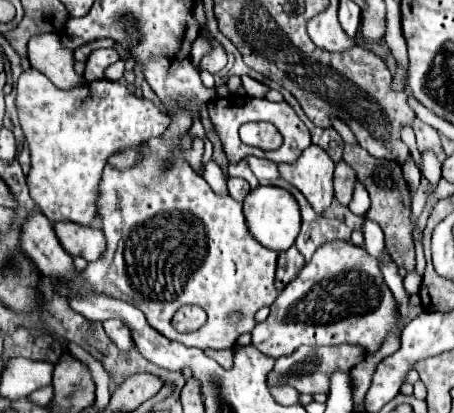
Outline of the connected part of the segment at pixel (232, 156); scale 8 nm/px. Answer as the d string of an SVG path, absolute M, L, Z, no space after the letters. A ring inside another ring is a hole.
M229 96L229 98L217 98L213 102L207 104L207 112L209 112L209 118L211 122L215 124L215 130L223 142L223 148L229 156L229 162L239 162L243 156L247 154L253 154L253 156L259 156L259 158L267 158L267 160L273 160L273 162L295 162L299 158L299 154L311 146L311 134L307 130L307 126L301 122L301 118L295 114L295 110L287 104L287 102L269 102L265 98L251 98L251 96ZM253 120L259 120L259 122L271 122L283 136L283 144L281 148L277 150L261 150L261 148L255 148L255 146L247 146L241 142L239 138L239 128L245 124L245 122L253 122Z

